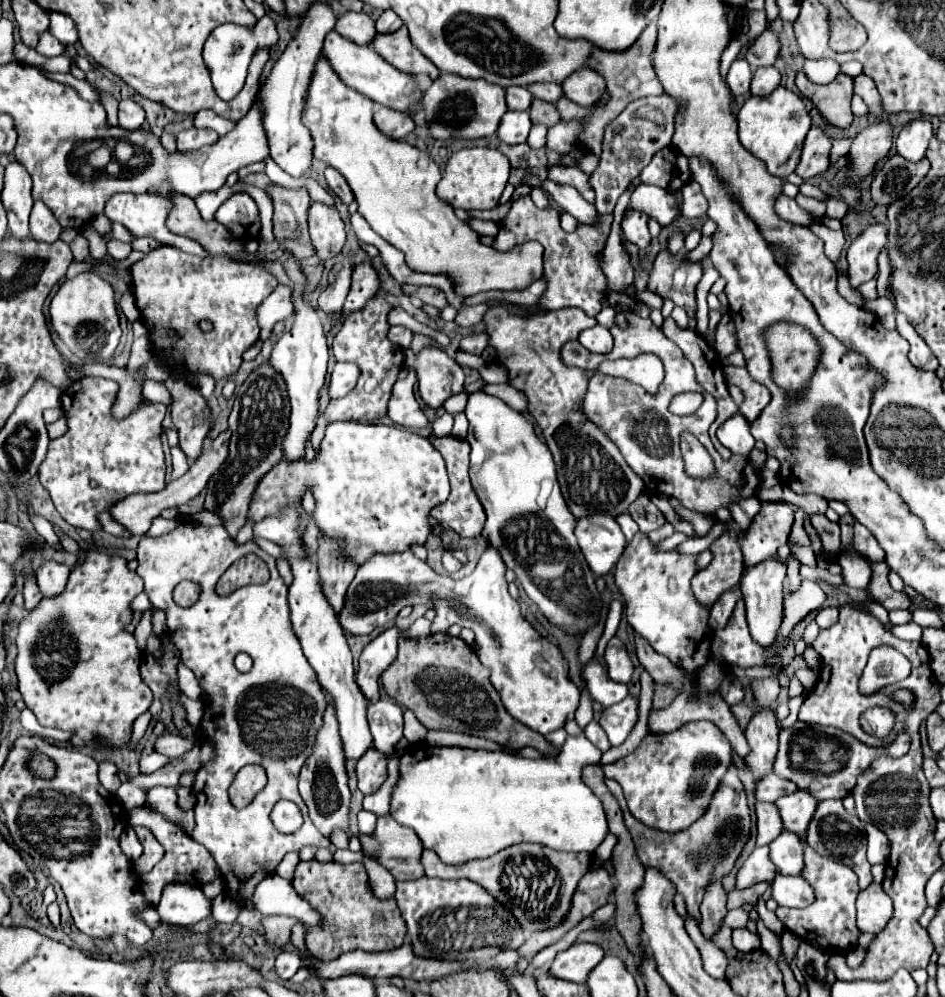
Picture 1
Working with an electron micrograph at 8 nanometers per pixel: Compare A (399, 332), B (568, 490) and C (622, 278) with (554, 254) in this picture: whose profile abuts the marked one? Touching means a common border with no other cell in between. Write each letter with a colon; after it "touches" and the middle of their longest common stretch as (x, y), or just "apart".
A: apart
B: touches (574, 306)
C: touches (608, 233)

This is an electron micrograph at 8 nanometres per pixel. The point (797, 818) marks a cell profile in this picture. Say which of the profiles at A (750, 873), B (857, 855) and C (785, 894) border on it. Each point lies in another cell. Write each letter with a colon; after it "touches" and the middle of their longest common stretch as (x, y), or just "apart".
A: apart
B: touches (811, 818)
C: apart

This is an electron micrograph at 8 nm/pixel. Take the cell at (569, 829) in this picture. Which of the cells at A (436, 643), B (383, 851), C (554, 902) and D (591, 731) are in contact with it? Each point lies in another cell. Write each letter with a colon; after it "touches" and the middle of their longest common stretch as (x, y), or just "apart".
A: touches (555, 756)
B: touches (409, 827)
C: touches (502, 850)
D: touches (591, 742)

